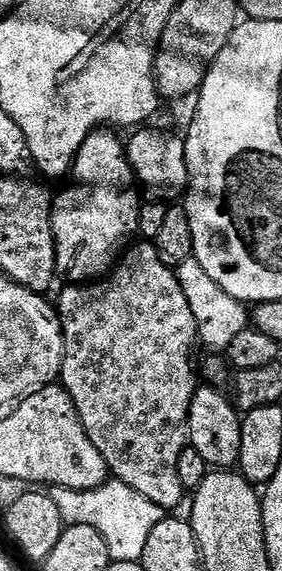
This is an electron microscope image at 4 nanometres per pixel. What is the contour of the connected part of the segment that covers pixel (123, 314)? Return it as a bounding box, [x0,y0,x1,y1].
[55,240,199,511]

